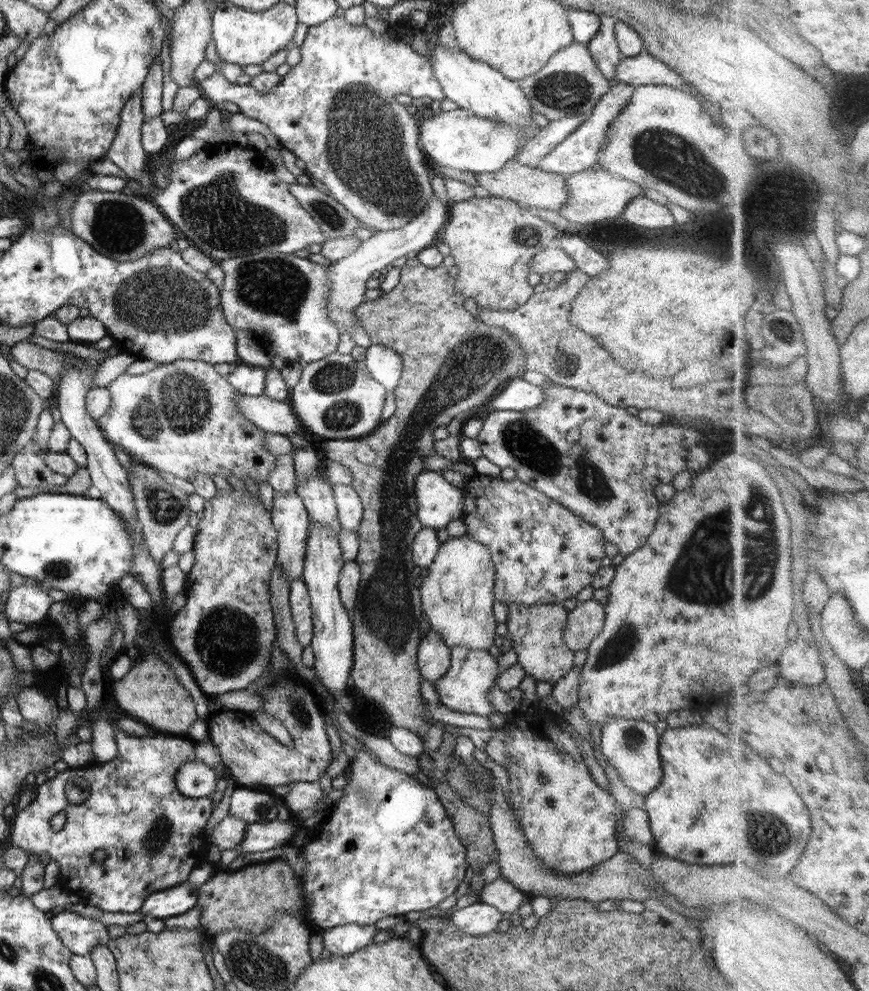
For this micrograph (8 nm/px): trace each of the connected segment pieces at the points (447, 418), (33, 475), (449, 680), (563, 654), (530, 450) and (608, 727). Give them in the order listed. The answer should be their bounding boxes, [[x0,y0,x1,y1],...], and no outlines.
[[324,257,525,734],[11,441,69,490],[433,646,500,717],[505,603,575,684],[477,383,715,555],[600,719,663,798]]

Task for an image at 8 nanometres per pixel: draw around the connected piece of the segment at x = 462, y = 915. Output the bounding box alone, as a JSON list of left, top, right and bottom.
[451,902,502,936]

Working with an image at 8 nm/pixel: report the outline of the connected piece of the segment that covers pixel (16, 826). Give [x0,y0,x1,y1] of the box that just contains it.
[8,728,212,913]

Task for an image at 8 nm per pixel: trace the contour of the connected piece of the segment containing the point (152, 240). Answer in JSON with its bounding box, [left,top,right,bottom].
[71,189,180,262]

